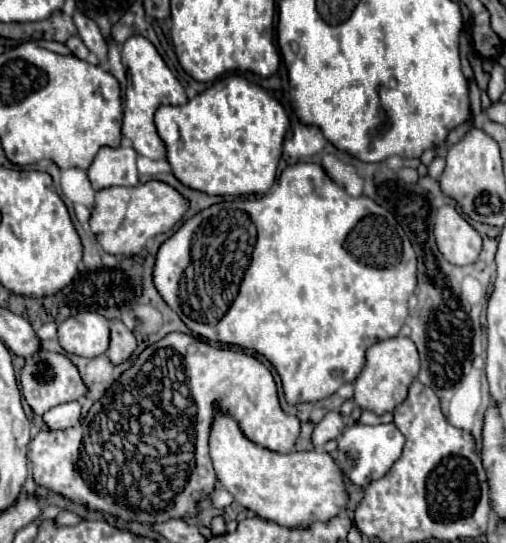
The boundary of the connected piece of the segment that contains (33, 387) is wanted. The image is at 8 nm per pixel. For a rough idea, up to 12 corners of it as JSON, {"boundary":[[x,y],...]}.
{"boundary":[[40,347],[20,371],[34,415],[86,397],[78,367]]}

